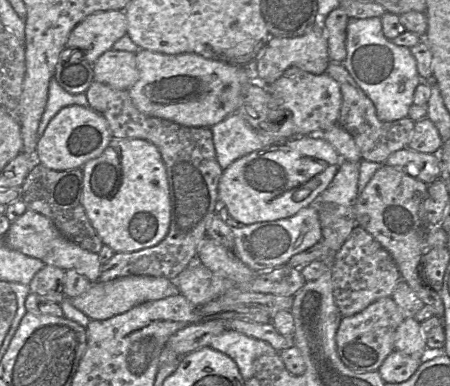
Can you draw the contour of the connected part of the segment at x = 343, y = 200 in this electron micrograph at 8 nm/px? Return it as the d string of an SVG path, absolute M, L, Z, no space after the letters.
M343 160L329 187L319 196L318 204L353 205L359 182L359 164Z

